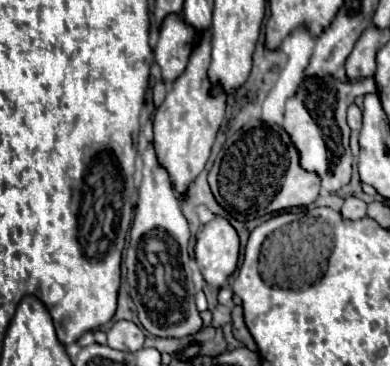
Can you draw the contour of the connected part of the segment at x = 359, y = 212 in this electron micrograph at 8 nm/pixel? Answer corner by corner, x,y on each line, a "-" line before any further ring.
349,196
349,198
345,198
341,214
347,220
361,220
367,216
367,204
355,196

